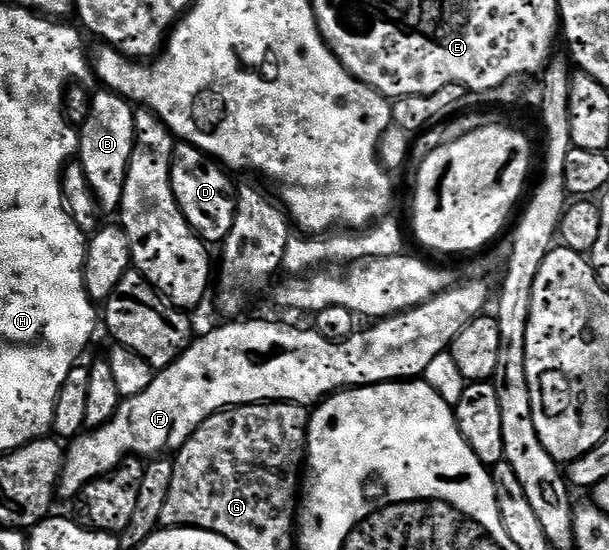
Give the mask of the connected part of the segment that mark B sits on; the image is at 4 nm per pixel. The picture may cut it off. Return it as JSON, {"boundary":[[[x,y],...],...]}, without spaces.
{"boundary":[[[100,90],[89,104],[85,121],[79,124],[77,156],[83,166],[83,174],[95,194],[98,205],[106,213],[116,213],[121,206],[123,182],[127,178],[127,166],[131,162],[131,150],[137,141],[135,134],[135,108],[118,92]]]}

